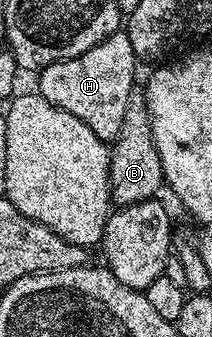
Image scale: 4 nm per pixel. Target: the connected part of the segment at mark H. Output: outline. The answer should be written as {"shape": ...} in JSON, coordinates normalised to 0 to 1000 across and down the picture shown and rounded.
{"shape":[[[557,89],[486,125],[429,136],[392,160],[354,172],[316,172],[297,184],[241,184],[241,196],[198,202],[170,228],[184,279],[222,291],[259,315],[316,326],[316,338],[354,338],[472,415],[528,421],[547,415],[580,374],[580,338],[599,338],[599,303],[632,282],[627,223],[646,214],[656,181],[618,148],[618,113],[604,92]]]}

